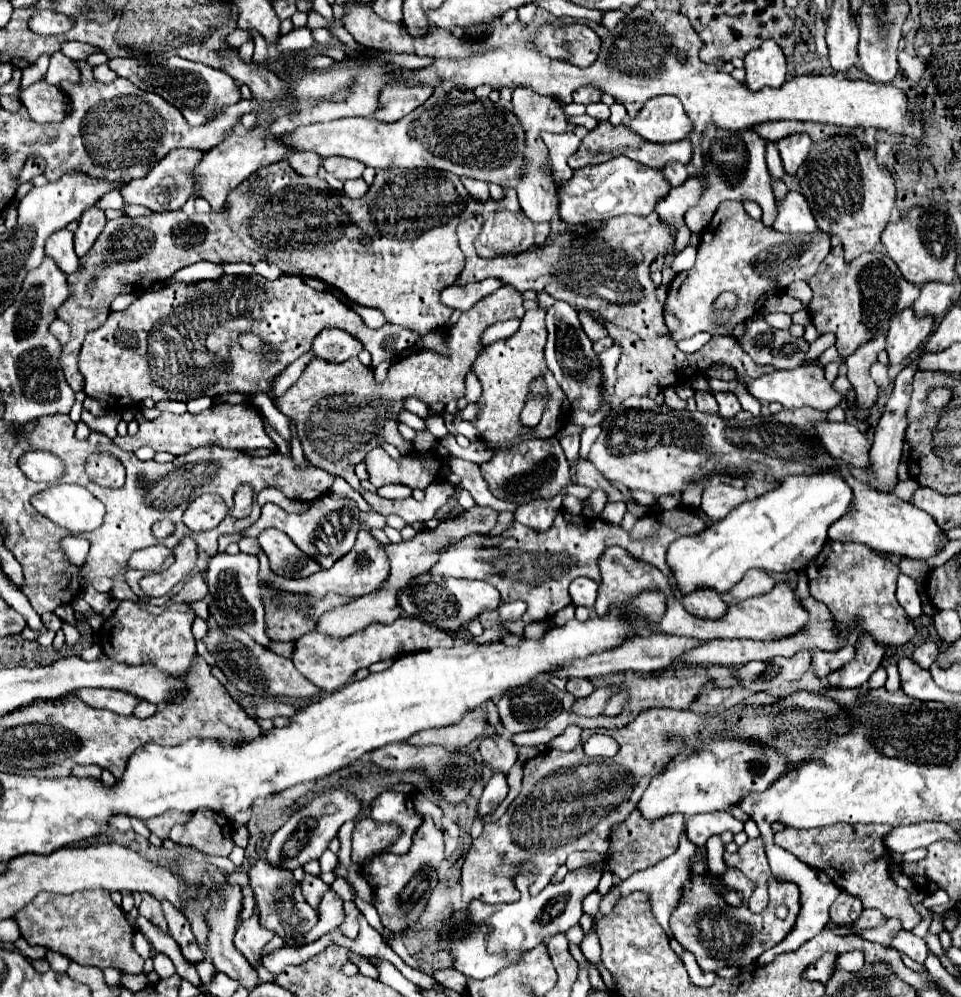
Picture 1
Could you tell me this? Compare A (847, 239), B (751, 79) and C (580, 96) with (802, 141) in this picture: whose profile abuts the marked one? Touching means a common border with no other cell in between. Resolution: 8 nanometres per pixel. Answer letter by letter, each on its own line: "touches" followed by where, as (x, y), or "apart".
A: touches (803, 164)
B: apart
C: apart

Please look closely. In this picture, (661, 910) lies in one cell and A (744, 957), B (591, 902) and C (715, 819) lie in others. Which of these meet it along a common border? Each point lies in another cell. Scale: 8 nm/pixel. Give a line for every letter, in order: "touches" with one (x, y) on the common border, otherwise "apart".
A: touches (677, 905)
B: touches (598, 907)
C: touches (688, 838)

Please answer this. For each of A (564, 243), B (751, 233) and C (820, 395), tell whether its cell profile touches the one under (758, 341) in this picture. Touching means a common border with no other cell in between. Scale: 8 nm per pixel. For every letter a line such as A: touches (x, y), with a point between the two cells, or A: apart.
A: touches (752, 358)
B: touches (752, 316)
C: touches (790, 368)

